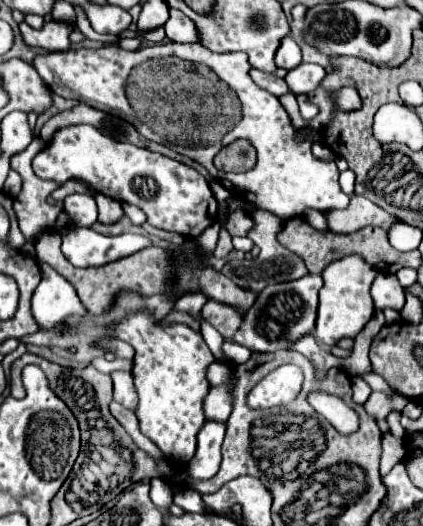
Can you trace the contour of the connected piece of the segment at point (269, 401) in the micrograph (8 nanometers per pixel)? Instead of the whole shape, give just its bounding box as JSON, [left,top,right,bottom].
[247,364,303,410]

